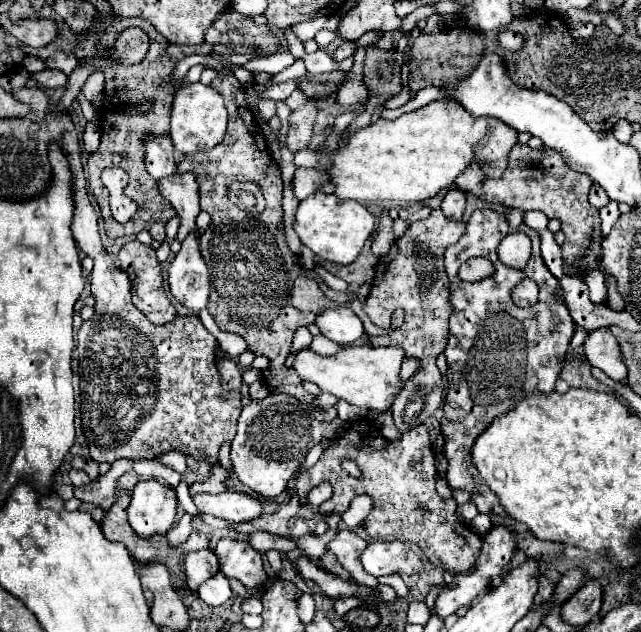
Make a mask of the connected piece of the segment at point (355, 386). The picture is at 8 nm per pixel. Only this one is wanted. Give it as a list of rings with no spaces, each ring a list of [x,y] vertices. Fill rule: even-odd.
[[[361,344],[343,346],[335,356],[321,356],[311,348],[301,350],[295,356],[293,368],[301,380],[313,382],[321,392],[329,392],[337,398],[343,398],[349,404],[355,404],[363,410],[389,410],[393,398],[399,394],[399,368],[405,360],[401,348],[369,348]]]

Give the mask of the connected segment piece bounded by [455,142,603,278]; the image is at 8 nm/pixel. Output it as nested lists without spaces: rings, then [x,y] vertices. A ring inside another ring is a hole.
[[[515,144],[509,154],[509,164],[501,178],[489,178],[483,174],[483,164],[473,162],[457,176],[457,188],[473,192],[475,196],[505,204],[511,208],[523,208],[523,210],[541,210],[549,218],[561,220],[561,230],[565,234],[563,242],[563,258],[565,258],[565,272],[575,276],[585,276],[589,268],[601,268],[601,218],[599,210],[591,208],[587,194],[591,178],[583,172],[571,170],[563,156],[547,146],[541,146],[539,150],[529,148],[527,144]]]

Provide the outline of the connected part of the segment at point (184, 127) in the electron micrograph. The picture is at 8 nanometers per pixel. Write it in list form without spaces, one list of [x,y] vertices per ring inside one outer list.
[[[201,82],[183,86],[175,98],[171,108],[171,140],[175,150],[183,154],[195,154],[207,148],[213,148],[223,140],[227,129],[228,113],[224,104],[223,96],[215,92],[211,86],[205,86]]]

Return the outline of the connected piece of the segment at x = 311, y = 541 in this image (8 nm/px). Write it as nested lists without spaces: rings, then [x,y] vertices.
[[[337,528],[328,529],[328,531],[319,536],[319,538],[315,538],[315,536],[303,536],[303,537],[291,537],[293,542],[297,544],[297,550],[301,550],[303,554],[307,554],[307,556],[315,556],[315,558],[319,558],[319,556],[323,556],[326,552],[326,546],[329,541],[333,540],[338,532]]]

